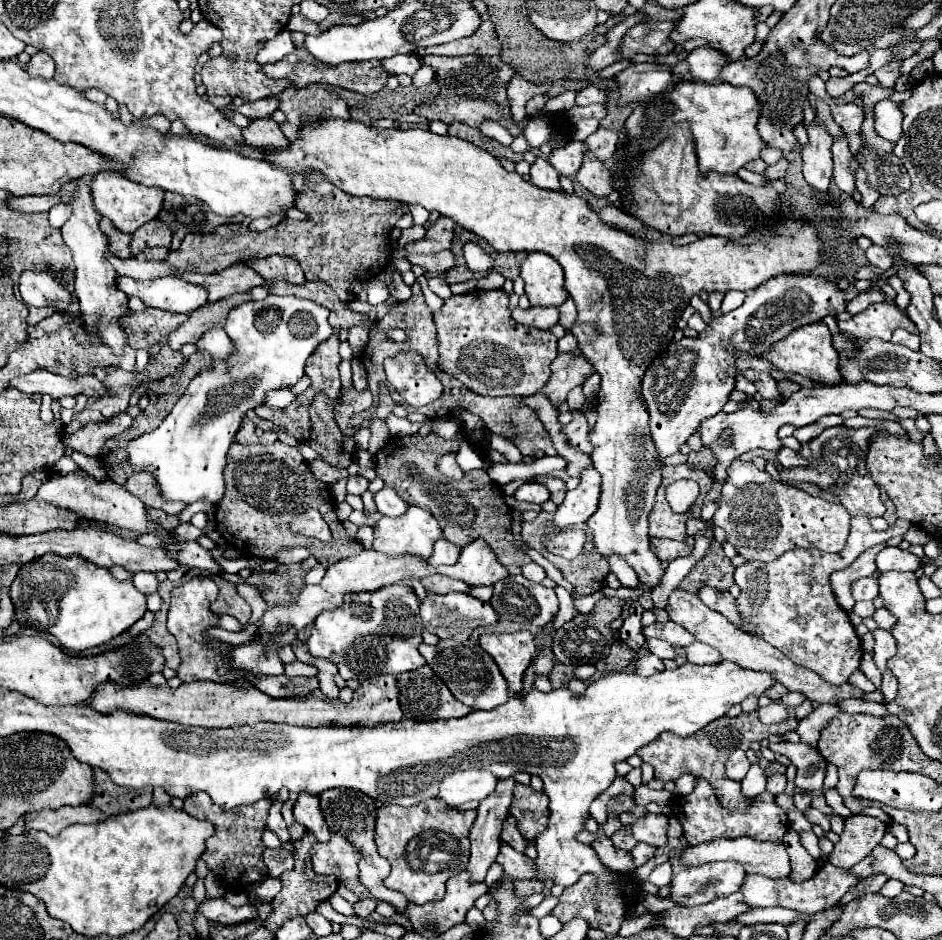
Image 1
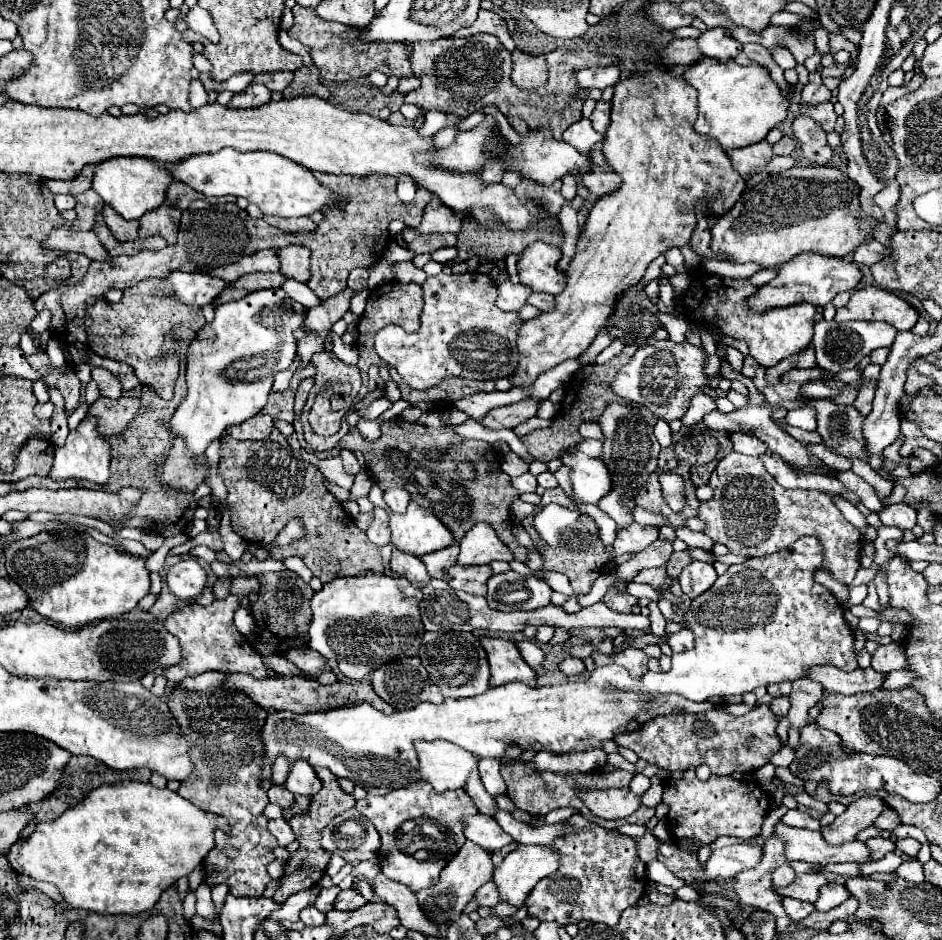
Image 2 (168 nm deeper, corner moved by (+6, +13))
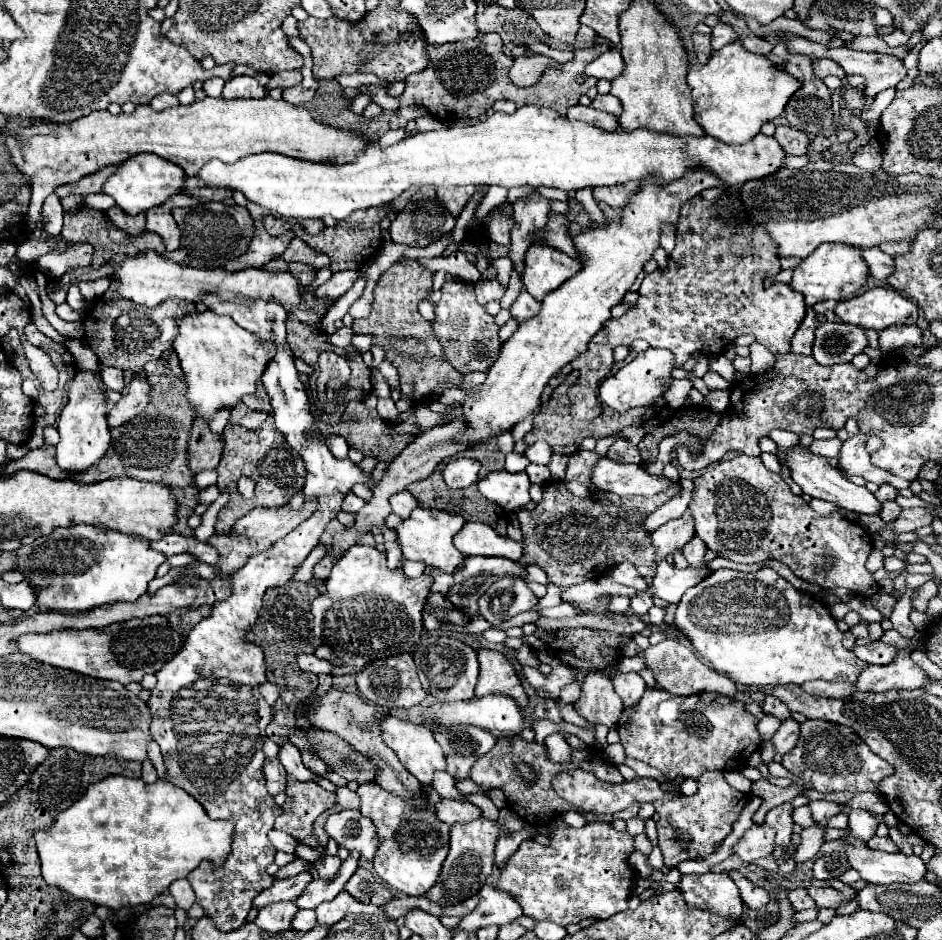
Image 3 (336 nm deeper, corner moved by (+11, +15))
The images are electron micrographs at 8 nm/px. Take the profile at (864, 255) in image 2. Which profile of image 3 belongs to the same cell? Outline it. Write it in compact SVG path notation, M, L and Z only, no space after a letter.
M866 248L862 254L870 268L870 276L878 280L886 280L894 272L894 260L888 254L880 252L878 248Z

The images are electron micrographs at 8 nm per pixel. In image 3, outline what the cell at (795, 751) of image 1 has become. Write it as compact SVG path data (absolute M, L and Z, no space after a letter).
M804 720L800 724L800 738L798 744L784 756L782 766L792 772L794 776L800 776L814 784L818 792L878 792L878 784L882 778L894 774L894 766L890 766L886 760L876 756L864 742L858 738L858 734L842 724L832 724L826 720Z

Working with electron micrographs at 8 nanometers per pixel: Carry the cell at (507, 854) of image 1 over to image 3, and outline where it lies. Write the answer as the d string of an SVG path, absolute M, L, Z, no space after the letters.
M442 798L436 804L436 816L438 816L438 820L442 820L446 824L454 824L454 822L470 822L470 820L482 816L482 812L480 812L480 808L476 808L474 804L470 804L466 800Z

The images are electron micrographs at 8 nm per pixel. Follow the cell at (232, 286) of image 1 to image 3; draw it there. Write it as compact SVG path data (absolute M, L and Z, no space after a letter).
M254 232L248 250L242 256L234 258L230 264L226 264L226 270L234 272L242 268L262 268L266 262L280 258L294 236L296 236L294 232L286 232L282 236L268 236L268 232Z

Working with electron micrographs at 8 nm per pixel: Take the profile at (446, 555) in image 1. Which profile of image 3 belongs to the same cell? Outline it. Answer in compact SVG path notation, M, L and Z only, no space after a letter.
M430 566L426 568L426 574L432 574L432 578L434 578L434 584L432 584L430 592L448 594L450 588L454 586L454 576L452 576L452 574L444 574L444 572L440 572L440 570L436 570L436 568L430 568Z

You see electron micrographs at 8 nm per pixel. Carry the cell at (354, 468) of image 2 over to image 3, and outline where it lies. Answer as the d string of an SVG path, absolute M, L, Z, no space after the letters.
M330 434L326 438L326 446L330 448L330 452L336 456L336 458L348 458L348 444L342 436L336 436L336 434Z

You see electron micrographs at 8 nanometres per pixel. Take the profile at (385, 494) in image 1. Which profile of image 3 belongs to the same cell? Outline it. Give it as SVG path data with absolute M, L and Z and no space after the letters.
M406 490L406 492L398 492L396 496L392 496L390 506L392 506L394 514L398 514L402 518L408 518L410 512L418 506L418 500L414 500L414 496Z

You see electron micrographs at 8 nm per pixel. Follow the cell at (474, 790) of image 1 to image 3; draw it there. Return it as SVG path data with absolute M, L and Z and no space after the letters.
M386 716L378 722L378 730L380 730L380 736L382 736L382 742L394 750L394 754L398 756L398 760L402 762L404 768L408 768L408 772L412 776L416 776L422 784L430 784L432 782L432 774L436 770L446 770L446 762L444 762L444 752L442 748L438 746L438 742L434 740L432 732L422 726L422 724L414 724L414 722L408 722L408 720L400 720L400 718L394 718L394 716Z

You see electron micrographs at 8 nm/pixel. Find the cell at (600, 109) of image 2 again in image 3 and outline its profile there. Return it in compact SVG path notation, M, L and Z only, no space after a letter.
M598 94L594 100L592 100L592 106L596 108L596 110L604 110L604 112L610 112L610 114L614 114L614 116L620 116L622 114L622 104L620 104L620 100L616 98L616 96L612 96L612 94Z

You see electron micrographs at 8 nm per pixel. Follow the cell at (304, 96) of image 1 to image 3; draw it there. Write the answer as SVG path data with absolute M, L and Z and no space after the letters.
M294 86L294 88L284 90L284 100L290 104L306 104L312 98L314 98L314 90L306 90L302 86Z

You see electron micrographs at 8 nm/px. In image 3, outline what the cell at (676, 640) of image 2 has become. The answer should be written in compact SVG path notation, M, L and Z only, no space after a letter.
M666 638L666 640L658 642L656 646L646 648L644 650L644 666L654 672L658 688L662 688L670 694L690 696L690 694L706 690L706 692L718 692L718 694L724 694L724 696L734 696L738 692L730 678L726 678L722 674L716 674L708 666L702 666L702 662L688 648L678 644L678 640L674 640L674 638Z

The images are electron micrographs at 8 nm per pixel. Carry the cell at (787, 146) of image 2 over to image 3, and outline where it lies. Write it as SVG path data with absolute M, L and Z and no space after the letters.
M776 126L774 138L782 144L782 148L786 150L788 156L802 156L808 152L808 146L810 146L808 134L800 132L792 126Z

